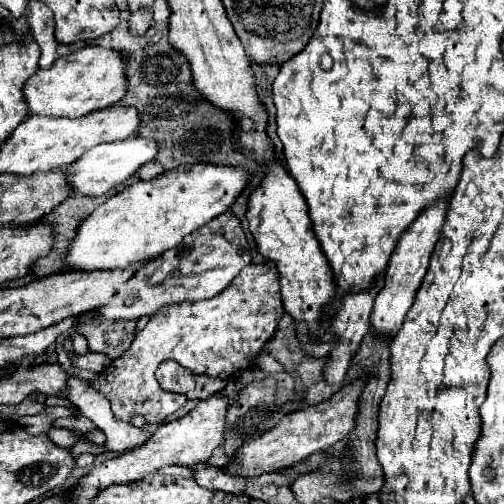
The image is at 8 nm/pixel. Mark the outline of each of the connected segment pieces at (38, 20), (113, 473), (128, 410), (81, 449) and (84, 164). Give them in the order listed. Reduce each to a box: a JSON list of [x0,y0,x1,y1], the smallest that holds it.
[[26,2,58,68],[70,396,234,502],[92,262,284,424],[71,441,108,456],[68,138,160,196]]

